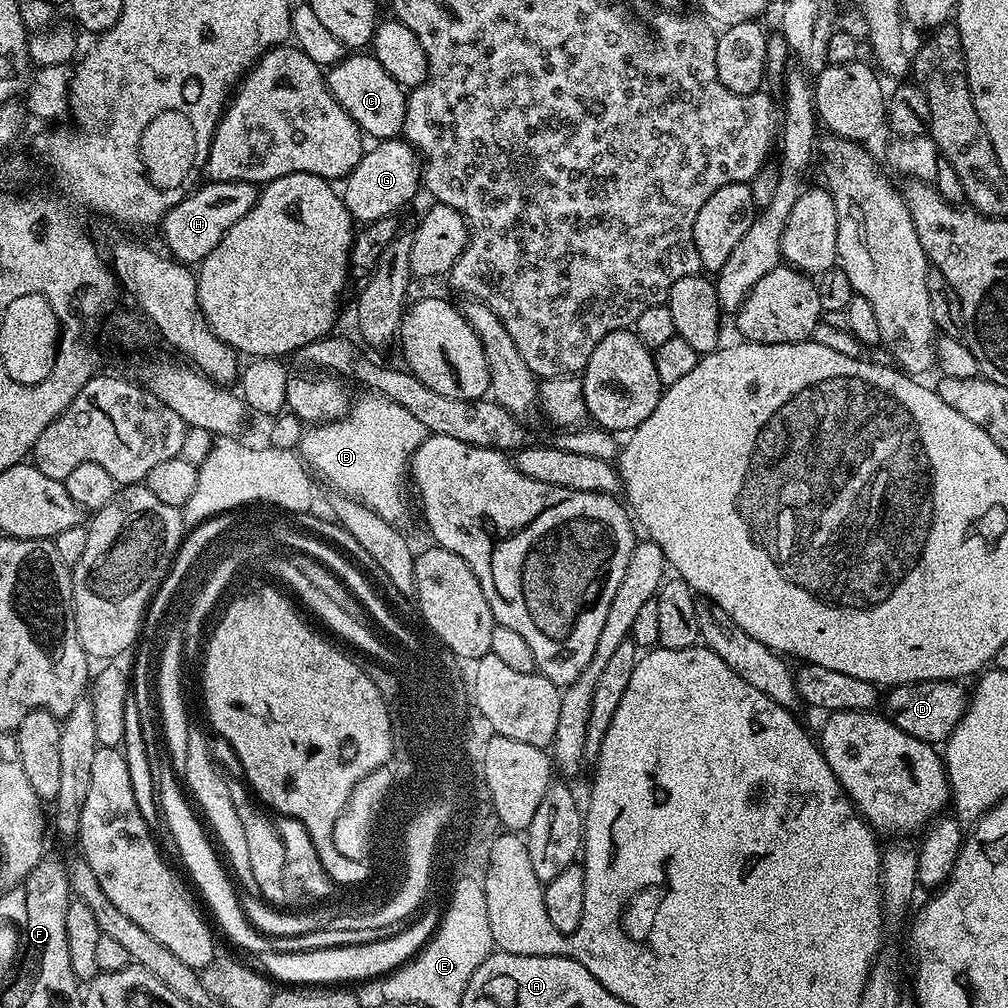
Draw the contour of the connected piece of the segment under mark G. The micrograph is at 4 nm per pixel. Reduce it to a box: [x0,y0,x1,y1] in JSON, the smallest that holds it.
[342,138,422,222]

